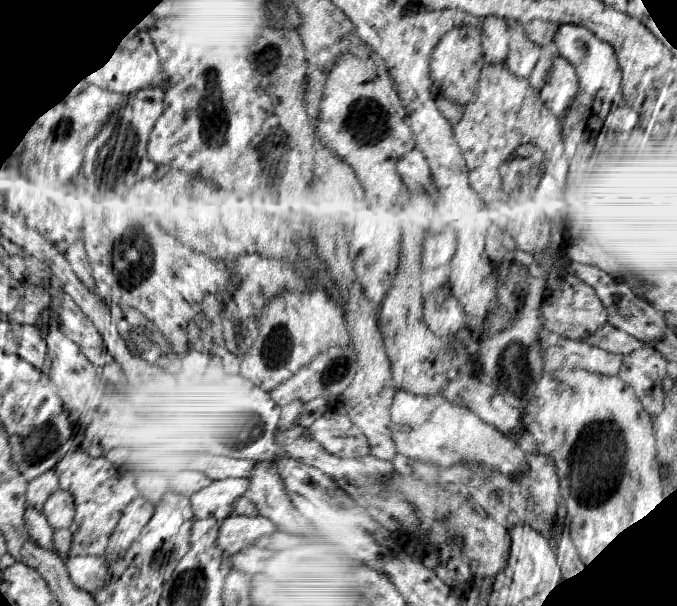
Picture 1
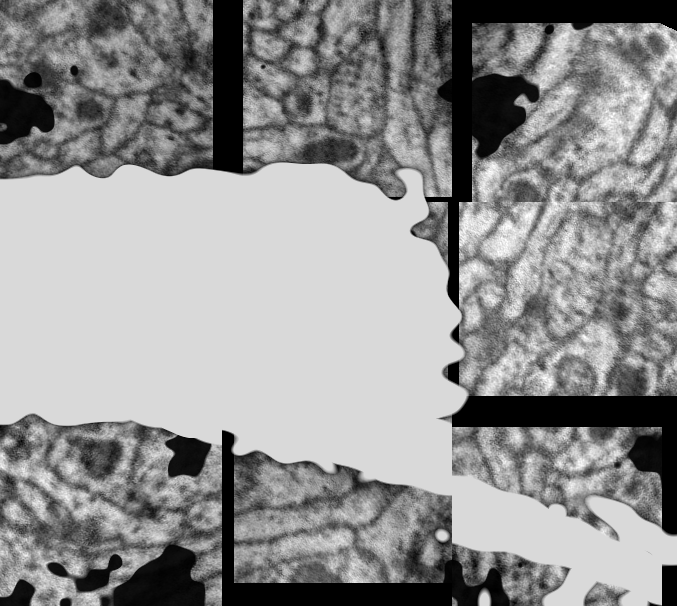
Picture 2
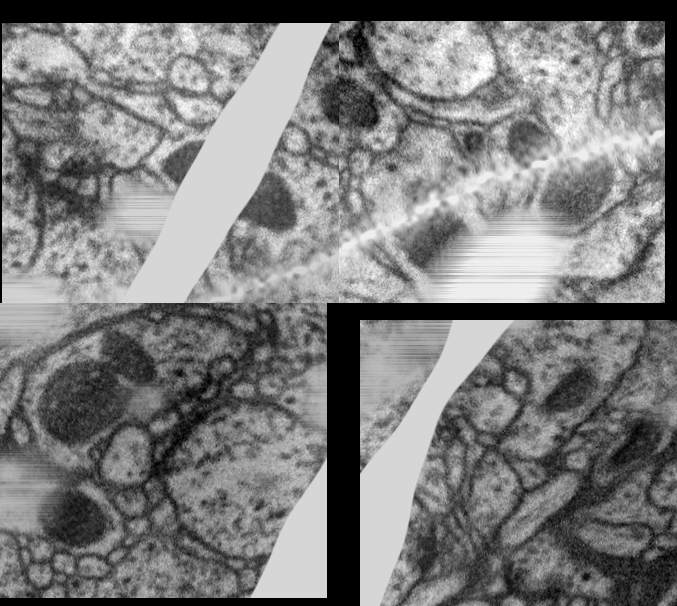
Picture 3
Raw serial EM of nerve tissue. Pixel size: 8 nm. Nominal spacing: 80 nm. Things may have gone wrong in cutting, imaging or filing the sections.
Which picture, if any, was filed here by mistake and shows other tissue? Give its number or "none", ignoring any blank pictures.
3

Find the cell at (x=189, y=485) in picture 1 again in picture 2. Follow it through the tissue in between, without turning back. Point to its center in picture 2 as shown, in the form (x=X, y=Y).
(x=168, y=114)

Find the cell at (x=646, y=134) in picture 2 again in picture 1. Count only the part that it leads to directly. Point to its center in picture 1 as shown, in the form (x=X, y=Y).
(x=641, y=370)

